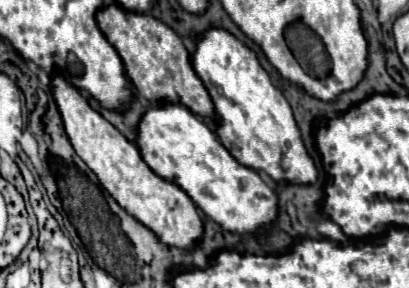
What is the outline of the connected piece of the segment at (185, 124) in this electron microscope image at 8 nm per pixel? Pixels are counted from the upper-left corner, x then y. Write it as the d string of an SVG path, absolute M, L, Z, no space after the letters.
M162 102L146 110L138 122L136 146L144 162L162 178L178 184L194 204L224 230L260 232L276 216L276 192L254 172L240 164L216 140L212 128L182 104Z

